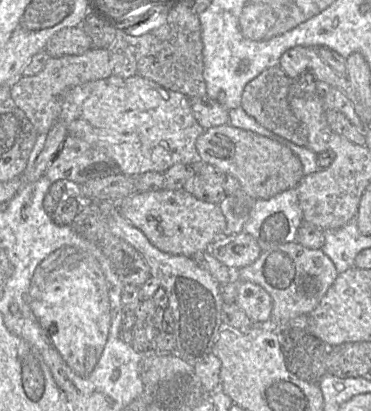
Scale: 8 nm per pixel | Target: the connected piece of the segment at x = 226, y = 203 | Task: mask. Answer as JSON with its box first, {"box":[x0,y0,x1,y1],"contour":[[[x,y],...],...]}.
{"box":[218,189,255,235],"contour":[[[242,189],[226,197],[218,204],[225,219],[224,235],[238,234],[243,231],[248,221],[255,199],[248,196]]]}

